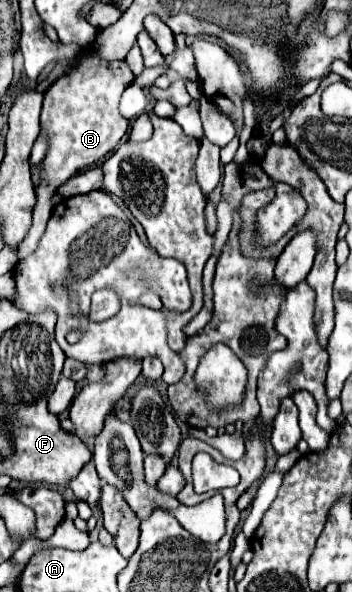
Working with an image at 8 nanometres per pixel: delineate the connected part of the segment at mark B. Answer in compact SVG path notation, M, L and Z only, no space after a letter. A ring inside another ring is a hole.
M87 49L77 55L75 65L65 77L59 77L47 91L41 111L41 127L49 137L49 151L41 163L39 185L35 187L37 203L33 209L33 223L27 231L27 237L19 245L19 257L27 257L37 247L39 237L45 231L45 225L53 211L53 195L59 185L63 185L77 171L97 165L105 159L123 135L129 129L129 121L119 113L119 101L123 91L133 85L135 75L129 69L127 61L107 61L95 53L95 49Z

